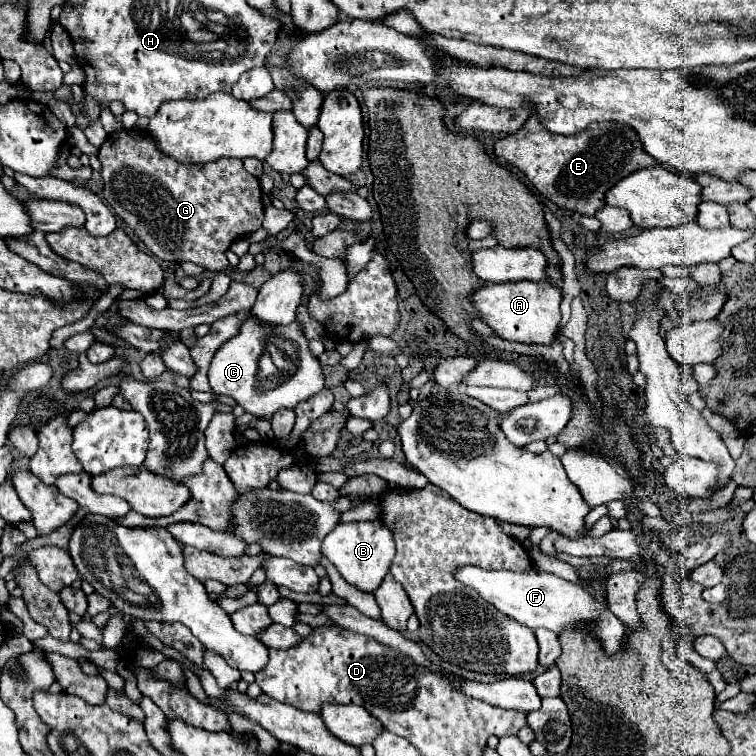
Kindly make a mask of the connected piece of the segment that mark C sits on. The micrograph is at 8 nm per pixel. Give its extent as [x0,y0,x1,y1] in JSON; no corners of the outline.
[209,317,323,417]

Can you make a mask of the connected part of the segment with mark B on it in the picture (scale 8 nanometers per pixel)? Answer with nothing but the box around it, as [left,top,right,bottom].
[323,519,395,593]

